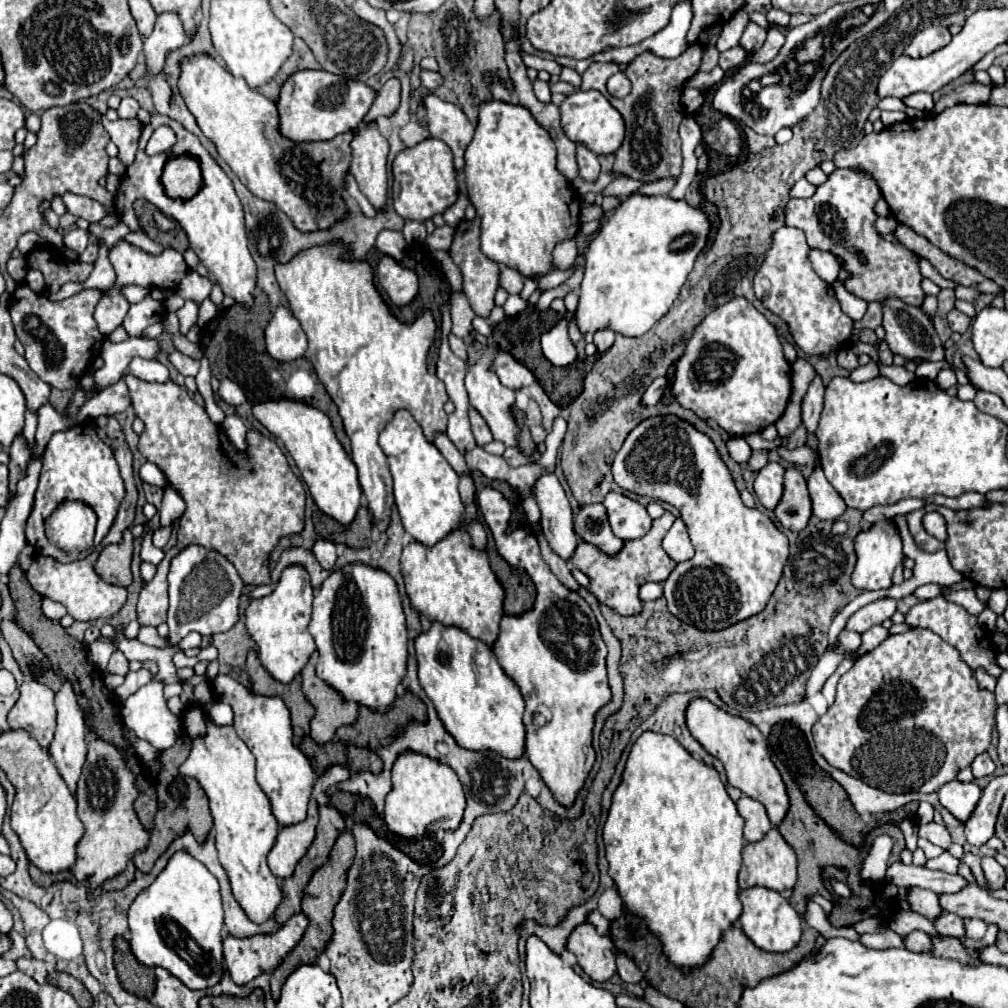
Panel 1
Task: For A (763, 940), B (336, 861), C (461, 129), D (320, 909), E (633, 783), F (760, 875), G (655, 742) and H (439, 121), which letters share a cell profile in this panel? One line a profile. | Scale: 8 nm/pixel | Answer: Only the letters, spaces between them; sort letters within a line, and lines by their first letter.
A
B D
C H
E G
F

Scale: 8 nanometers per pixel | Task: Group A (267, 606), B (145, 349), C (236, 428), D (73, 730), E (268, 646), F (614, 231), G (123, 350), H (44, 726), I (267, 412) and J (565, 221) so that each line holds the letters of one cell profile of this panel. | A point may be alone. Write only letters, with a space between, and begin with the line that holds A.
A E
B G
C
D
F
H
I
J

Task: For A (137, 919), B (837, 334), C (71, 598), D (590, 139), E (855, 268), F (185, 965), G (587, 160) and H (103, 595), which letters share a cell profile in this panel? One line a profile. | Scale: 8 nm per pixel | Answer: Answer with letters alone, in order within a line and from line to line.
A F
B
C H
D
E
G

